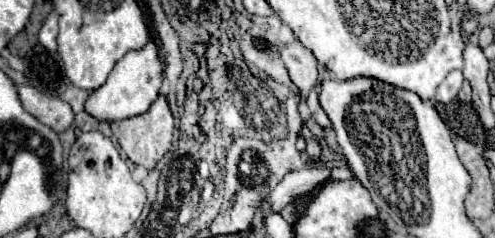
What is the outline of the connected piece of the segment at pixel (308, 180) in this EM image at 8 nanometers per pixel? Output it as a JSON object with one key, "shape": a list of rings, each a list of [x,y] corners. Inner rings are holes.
{"shape":[[[323,160],[315,162],[313,168],[301,168],[301,170],[295,170],[295,172],[291,172],[291,174],[287,174],[287,176],[273,188],[269,204],[273,206],[275,212],[281,212],[293,198],[307,194],[311,188],[315,188],[317,184],[321,184],[321,182],[329,176],[331,168],[323,166],[321,162],[323,162]]]}

